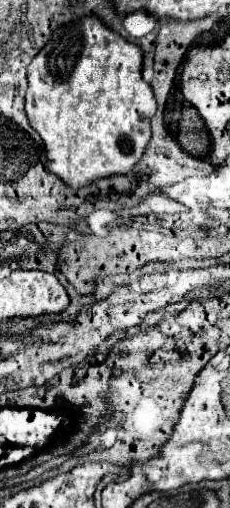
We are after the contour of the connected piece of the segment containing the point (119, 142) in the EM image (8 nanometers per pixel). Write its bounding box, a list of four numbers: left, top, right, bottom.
[25,16,157,188]

